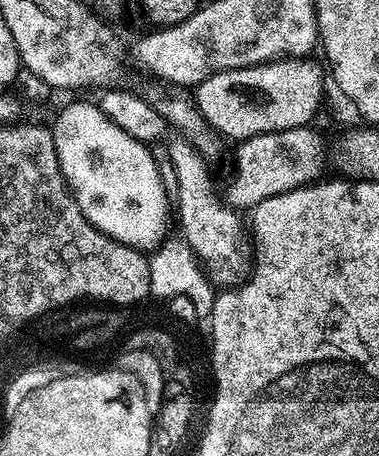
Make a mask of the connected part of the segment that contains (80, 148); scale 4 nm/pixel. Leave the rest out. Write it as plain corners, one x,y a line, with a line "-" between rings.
73,101
51,124
53,142
57,152
57,166
65,177
65,184
83,215
97,228
98,233
105,233
119,243
142,251
156,250
162,244
165,232
169,229
171,217
171,193
165,190
165,181
161,178
161,169
153,158
153,153
146,142
131,139
123,127
115,127
103,115
100,104
89,101

